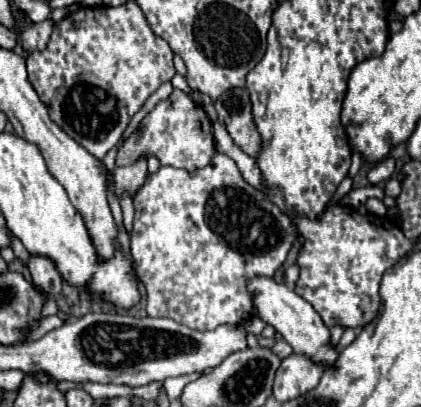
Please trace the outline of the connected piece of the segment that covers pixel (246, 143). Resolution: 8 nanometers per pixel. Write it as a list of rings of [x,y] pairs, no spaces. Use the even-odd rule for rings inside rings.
[[[242,87],[230,89],[228,93],[220,95],[214,107],[218,111],[220,123],[224,123],[228,135],[236,141],[236,145],[256,159],[260,153],[260,133],[252,121],[252,103],[248,91]]]

